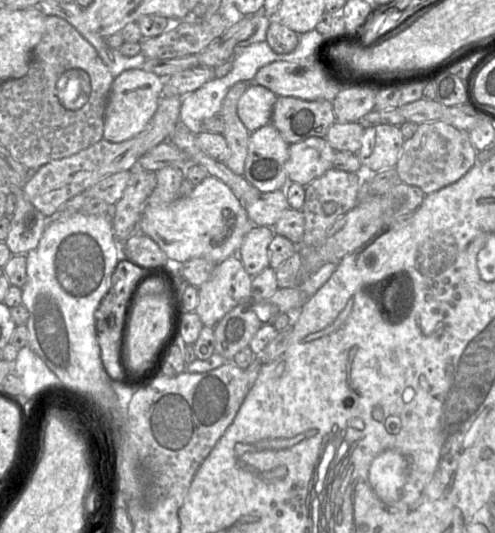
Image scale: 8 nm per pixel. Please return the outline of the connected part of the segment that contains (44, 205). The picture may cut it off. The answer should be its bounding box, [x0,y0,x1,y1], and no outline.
[23,96,182,218]

